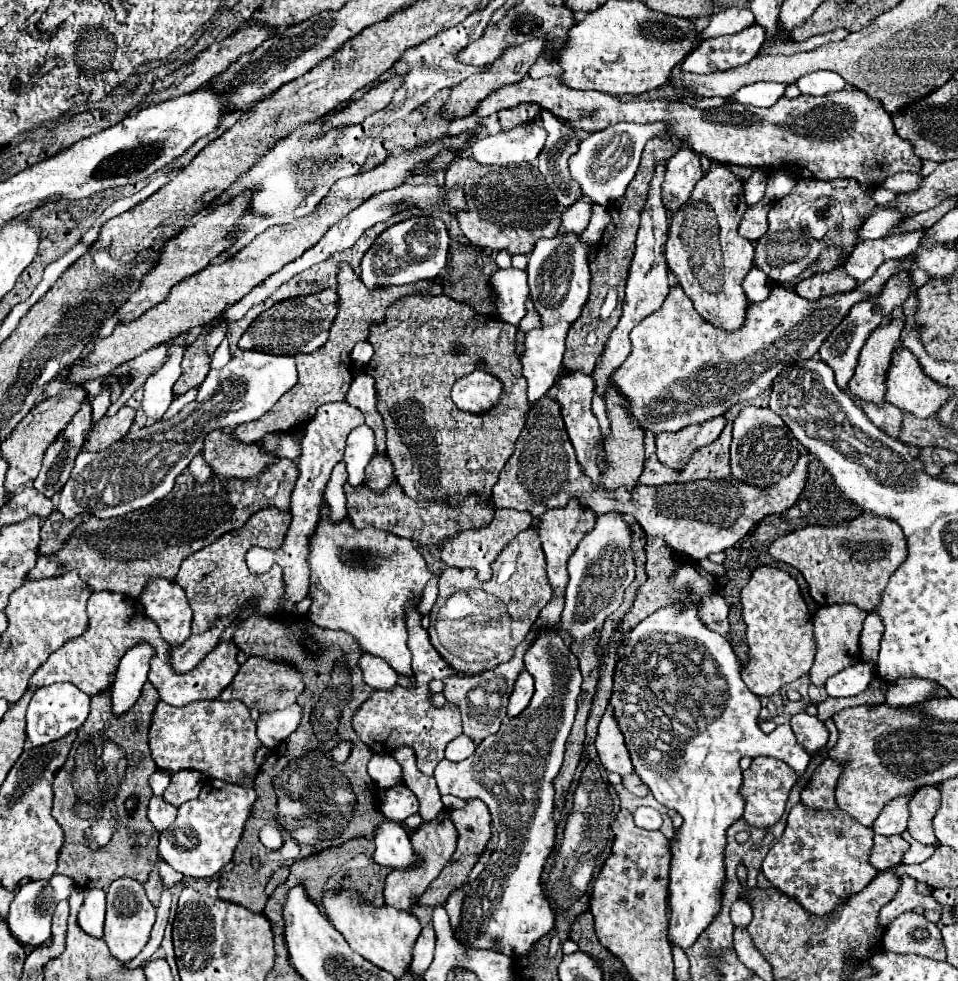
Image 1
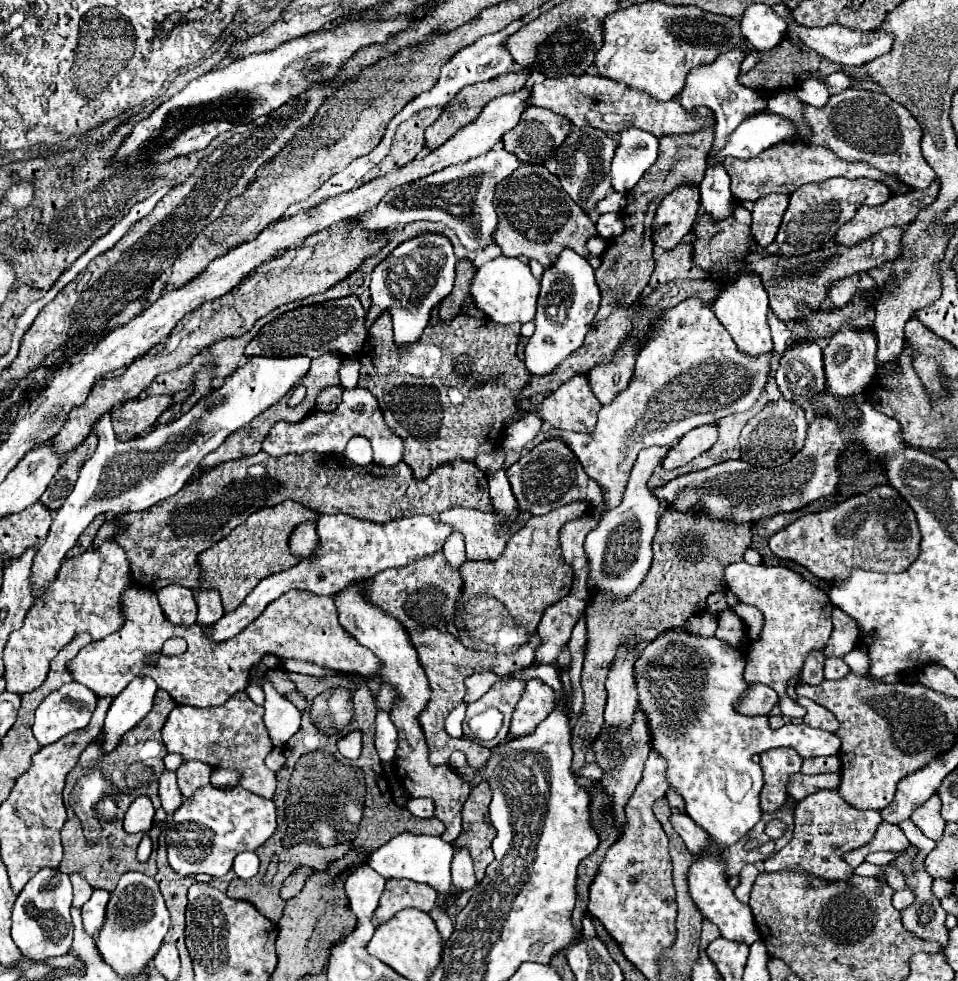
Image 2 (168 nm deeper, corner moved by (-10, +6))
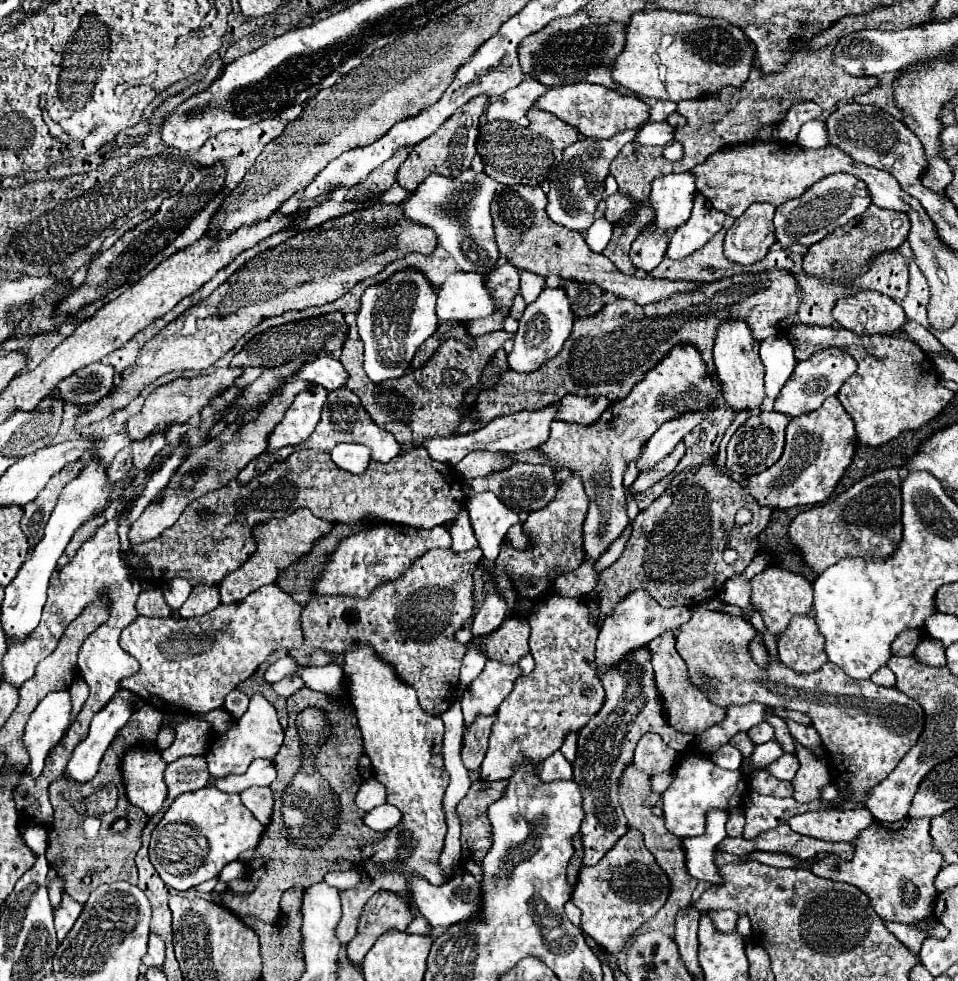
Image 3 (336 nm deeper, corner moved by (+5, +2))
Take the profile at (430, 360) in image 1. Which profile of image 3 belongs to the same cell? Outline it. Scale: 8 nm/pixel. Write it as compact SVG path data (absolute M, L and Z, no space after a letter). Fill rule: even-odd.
M493 331L493 333L481 335L481 337L473 337L475 347L467 347L463 341L457 341L457 339L447 339L423 367L419 367L419 369L411 367L401 377L389 379L383 383L369 381L367 373L363 371L363 341L359 337L355 337L355 339L349 337L345 341L339 361L343 363L343 367L349 375L345 387L351 389L361 399L361 405L371 415L375 425L381 429L387 429L397 439L397 443L401 445L401 455L403 455L403 453L417 449L419 445L423 445L423 441L427 441L431 437L457 435L457 429L463 423L463 419L473 417L473 407L467 407L465 411L461 411L467 391L481 379L483 369L495 355L495 351L511 337L513 335L507 331ZM451 367L463 369L467 373L467 377L463 383L445 387L441 383L441 373Z

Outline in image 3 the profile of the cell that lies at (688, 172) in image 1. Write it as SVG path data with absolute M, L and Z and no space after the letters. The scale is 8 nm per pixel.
M651 225L647 227L647 231L639 233L639 237L633 241L629 257L637 269L651 271L661 263L667 245L669 245L669 233L663 233L661 229Z

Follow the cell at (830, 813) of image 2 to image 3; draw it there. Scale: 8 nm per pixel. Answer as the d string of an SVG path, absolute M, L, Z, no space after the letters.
M794 738L793 741L795 753L797 753L799 761L801 761L801 769L797 771L797 775L791 781L793 787L795 787L793 799L795 801L819 799L821 797L821 789L831 783L827 765L825 765L825 761L817 761L815 757L809 757L809 751Z

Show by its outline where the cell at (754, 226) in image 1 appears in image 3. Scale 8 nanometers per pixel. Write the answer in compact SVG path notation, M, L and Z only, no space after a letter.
M769 203L749 205L749 209L727 229L725 257L741 265L761 261L775 243L773 215L775 207Z

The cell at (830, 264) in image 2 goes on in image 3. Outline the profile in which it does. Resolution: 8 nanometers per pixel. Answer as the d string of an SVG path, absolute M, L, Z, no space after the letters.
M771 269L757 273L735 273L723 277L721 281L711 281L699 285L689 293L673 293L667 299L639 305L633 299L615 299L609 305L589 317L579 317L573 327L573 337L563 345L561 353L545 363L541 369L531 373L505 371L495 387L479 393L475 403L475 419L463 421L459 435L481 429L495 417L509 415L523 409L541 409L565 393L605 395L617 401L629 393L629 389L641 379L641 373L649 371L665 353L679 343L691 343L701 349L701 355L711 363L709 373L715 371L713 365L713 337L717 323L725 317L741 317L749 321L753 337L763 341L765 337L787 333L795 323L797 309L801 307L803 293L795 275L787 269Z

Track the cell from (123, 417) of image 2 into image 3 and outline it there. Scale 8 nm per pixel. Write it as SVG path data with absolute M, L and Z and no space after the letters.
M229 367L229 369L217 369L209 375L199 375L199 377L193 377L193 379L175 379L167 385L161 385L153 393L149 393L149 397L143 403L143 409L137 415L127 419L125 431L129 433L131 439L143 439L145 435L149 435L157 429L169 427L173 423L189 423L193 417L197 417L201 413L201 409L205 405L209 405L209 401L217 393L231 387L239 375L241 375L241 369L231 369Z

